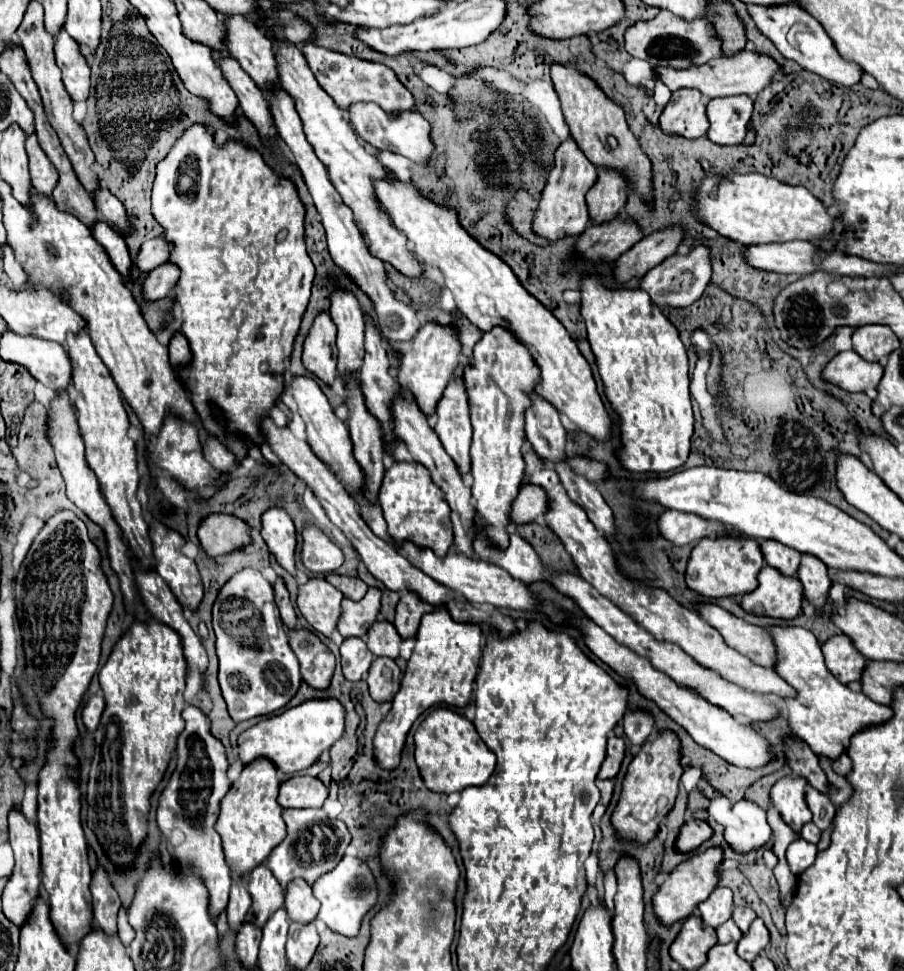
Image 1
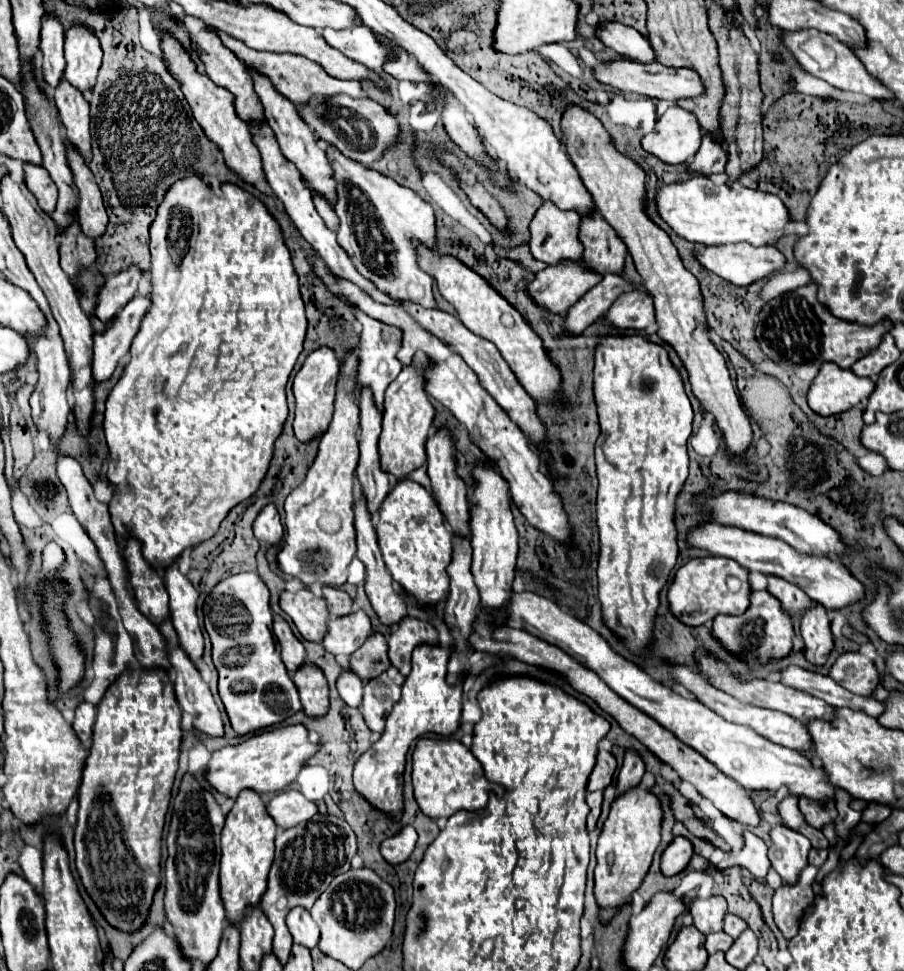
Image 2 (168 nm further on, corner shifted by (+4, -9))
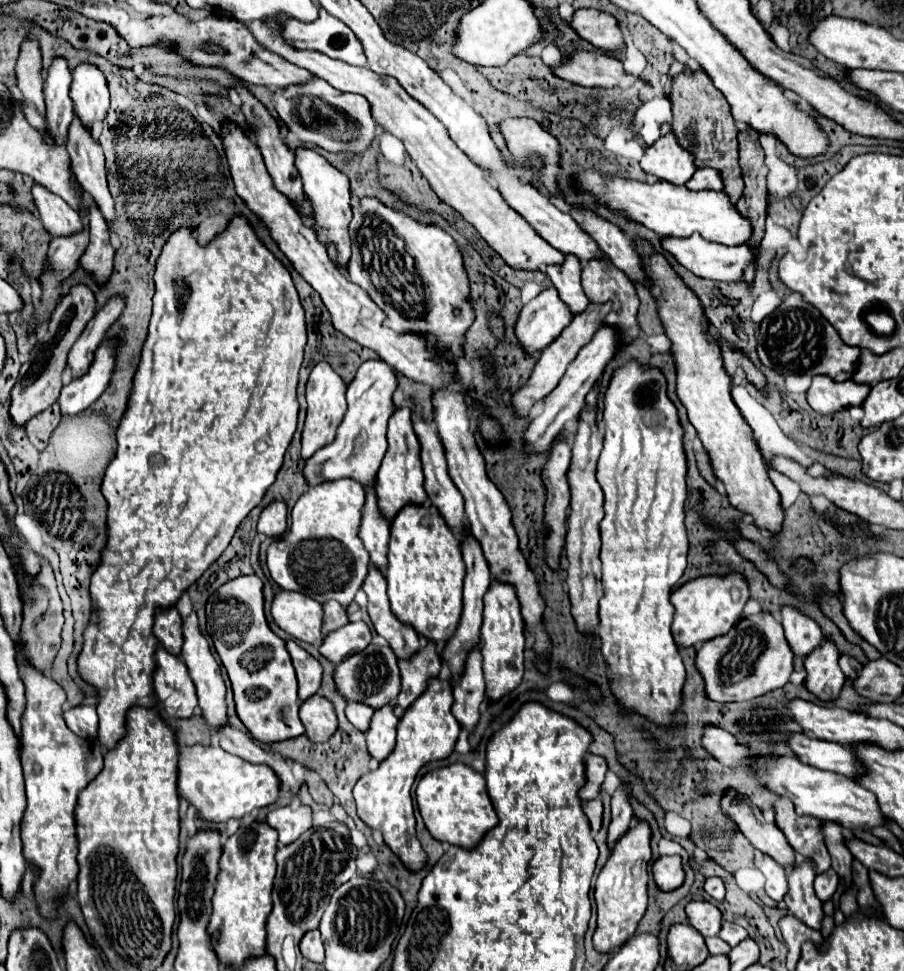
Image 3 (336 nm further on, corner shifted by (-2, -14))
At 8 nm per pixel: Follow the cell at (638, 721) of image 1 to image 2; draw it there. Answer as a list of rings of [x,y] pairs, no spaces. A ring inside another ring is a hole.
[[[628,748],[626,750],[626,756],[624,756],[624,764],[622,764],[620,774],[618,774],[618,780],[616,780],[618,794],[626,792],[626,788],[630,788],[630,786],[636,786],[642,780],[644,770],[646,768],[644,768],[644,762],[642,762],[640,752],[634,750],[634,748]]]

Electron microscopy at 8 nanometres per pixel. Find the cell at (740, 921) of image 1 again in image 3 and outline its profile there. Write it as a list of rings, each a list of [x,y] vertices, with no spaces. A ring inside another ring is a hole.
[[[724,921],[724,923],[722,923],[722,929],[720,929],[720,933],[718,933],[718,937],[720,937],[722,941],[726,941],[730,947],[736,947],[742,939],[748,937],[748,933],[744,931],[744,927],[740,927],[740,925],[736,925],[736,923]]]

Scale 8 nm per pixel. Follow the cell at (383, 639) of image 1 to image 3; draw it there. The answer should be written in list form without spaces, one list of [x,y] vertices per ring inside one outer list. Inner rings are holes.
[[[372,643],[360,653],[354,653],[334,669],[336,691],[350,703],[364,703],[372,709],[380,709],[386,703],[392,703],[400,693],[400,673],[398,673],[398,659],[392,655],[392,649],[382,643]]]

